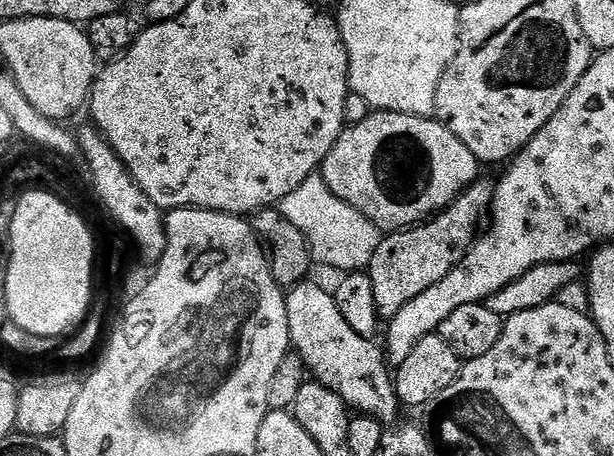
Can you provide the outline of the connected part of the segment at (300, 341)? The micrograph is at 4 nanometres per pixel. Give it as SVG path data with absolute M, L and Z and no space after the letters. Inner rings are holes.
M313 281L299 283L286 295L286 308L290 342L293 350L301 355L307 372L339 395L347 408L357 409L384 425L397 424L400 404L383 348L356 333L356 329L344 321L344 313L340 313L333 294L329 290L321 291Z

